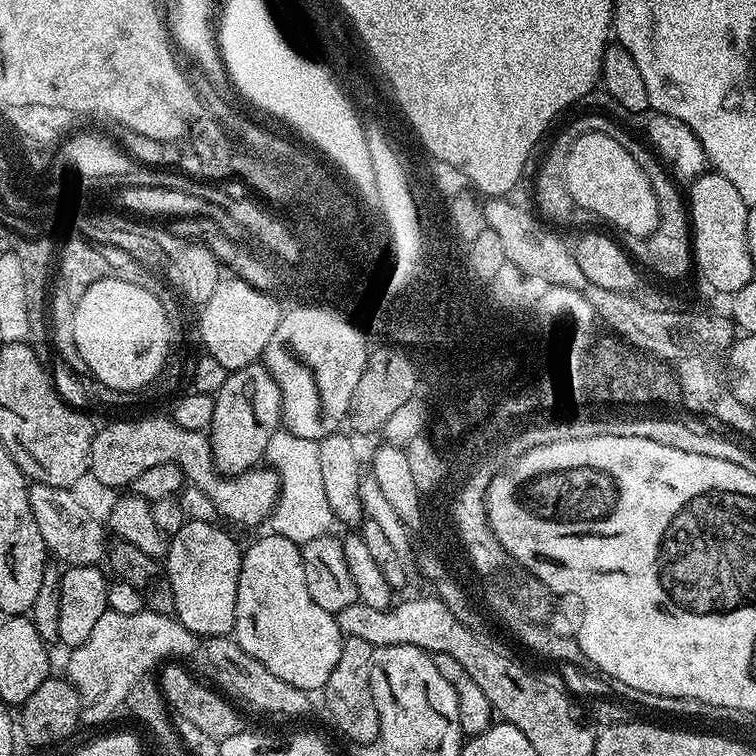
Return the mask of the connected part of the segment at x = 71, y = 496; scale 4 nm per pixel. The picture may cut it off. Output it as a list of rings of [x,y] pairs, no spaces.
[[[33,483],[28,489],[28,497],[30,508],[34,510],[34,522],[38,522],[38,530],[42,530],[49,553],[61,565],[99,565],[106,556],[105,525],[96,521],[95,514],[75,494],[75,491],[66,488]]]

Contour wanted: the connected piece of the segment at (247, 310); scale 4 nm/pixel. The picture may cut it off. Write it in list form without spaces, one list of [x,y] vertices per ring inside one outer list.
[[[224,278],[210,300],[199,309],[203,351],[218,358],[218,362],[222,362],[229,372],[257,363],[263,357],[270,338],[274,338],[274,330],[278,330],[282,307],[276,299],[275,295],[254,290],[254,286],[246,282]]]

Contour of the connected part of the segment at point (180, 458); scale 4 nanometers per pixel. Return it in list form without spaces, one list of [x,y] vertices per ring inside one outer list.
[[[167,415],[164,416],[148,416],[145,420],[116,420],[113,424],[106,425],[101,432],[99,429],[92,437],[92,449],[88,463],[91,479],[96,479],[104,488],[124,490],[133,484],[140,474],[145,473],[150,466],[179,464],[187,483],[201,488],[214,502],[217,513],[221,517],[229,516],[230,519],[237,520],[240,524],[260,524],[263,520],[265,523],[276,508],[276,499],[280,497],[280,478],[275,471],[268,466],[257,466],[237,476],[226,476],[217,470],[212,457],[211,439],[204,432],[186,430],[182,426],[178,426],[175,420]]]

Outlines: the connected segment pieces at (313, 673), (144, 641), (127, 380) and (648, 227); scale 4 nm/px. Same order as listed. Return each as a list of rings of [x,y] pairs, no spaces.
[[[267,535],[254,541],[249,548],[245,547],[240,557],[234,639],[242,650],[246,650],[246,654],[250,654],[250,658],[258,658],[258,662],[262,662],[270,674],[278,674],[282,682],[290,682],[290,686],[298,686],[312,694],[315,688],[316,691],[323,689],[330,678],[330,670],[334,670],[334,665],[338,663],[338,654],[342,654],[346,637],[340,631],[335,615],[322,610],[322,606],[310,598],[310,590],[306,590],[301,545],[290,542],[290,538]]]
[[[147,610],[138,614],[104,612],[90,638],[82,646],[71,649],[69,655],[72,657],[68,660],[66,676],[80,695],[81,721],[87,725],[110,719],[119,708],[125,707],[136,680],[149,675],[161,661],[192,656],[195,652],[198,652],[198,637],[186,630],[175,615],[163,616]]]
[[[109,278],[94,282],[94,286],[79,293],[74,309],[74,342],[78,342],[78,354],[82,354],[86,366],[92,371],[95,383],[104,384],[123,394],[136,392],[147,384],[155,385],[157,377],[165,371],[164,363],[168,360],[168,347],[172,339],[174,333],[162,310],[162,302],[158,302],[148,288],[123,279]]]
[[[591,132],[582,134],[570,146],[570,154],[566,158],[566,183],[569,187],[569,194],[572,195],[573,205],[589,208],[596,216],[601,216],[608,224],[613,224],[620,232],[625,232],[632,238],[643,238],[651,234],[656,229],[660,221],[658,214],[658,202],[654,198],[654,190],[650,186],[650,178],[630,158],[629,152],[624,147],[618,146],[614,138],[610,138],[601,132]]]

